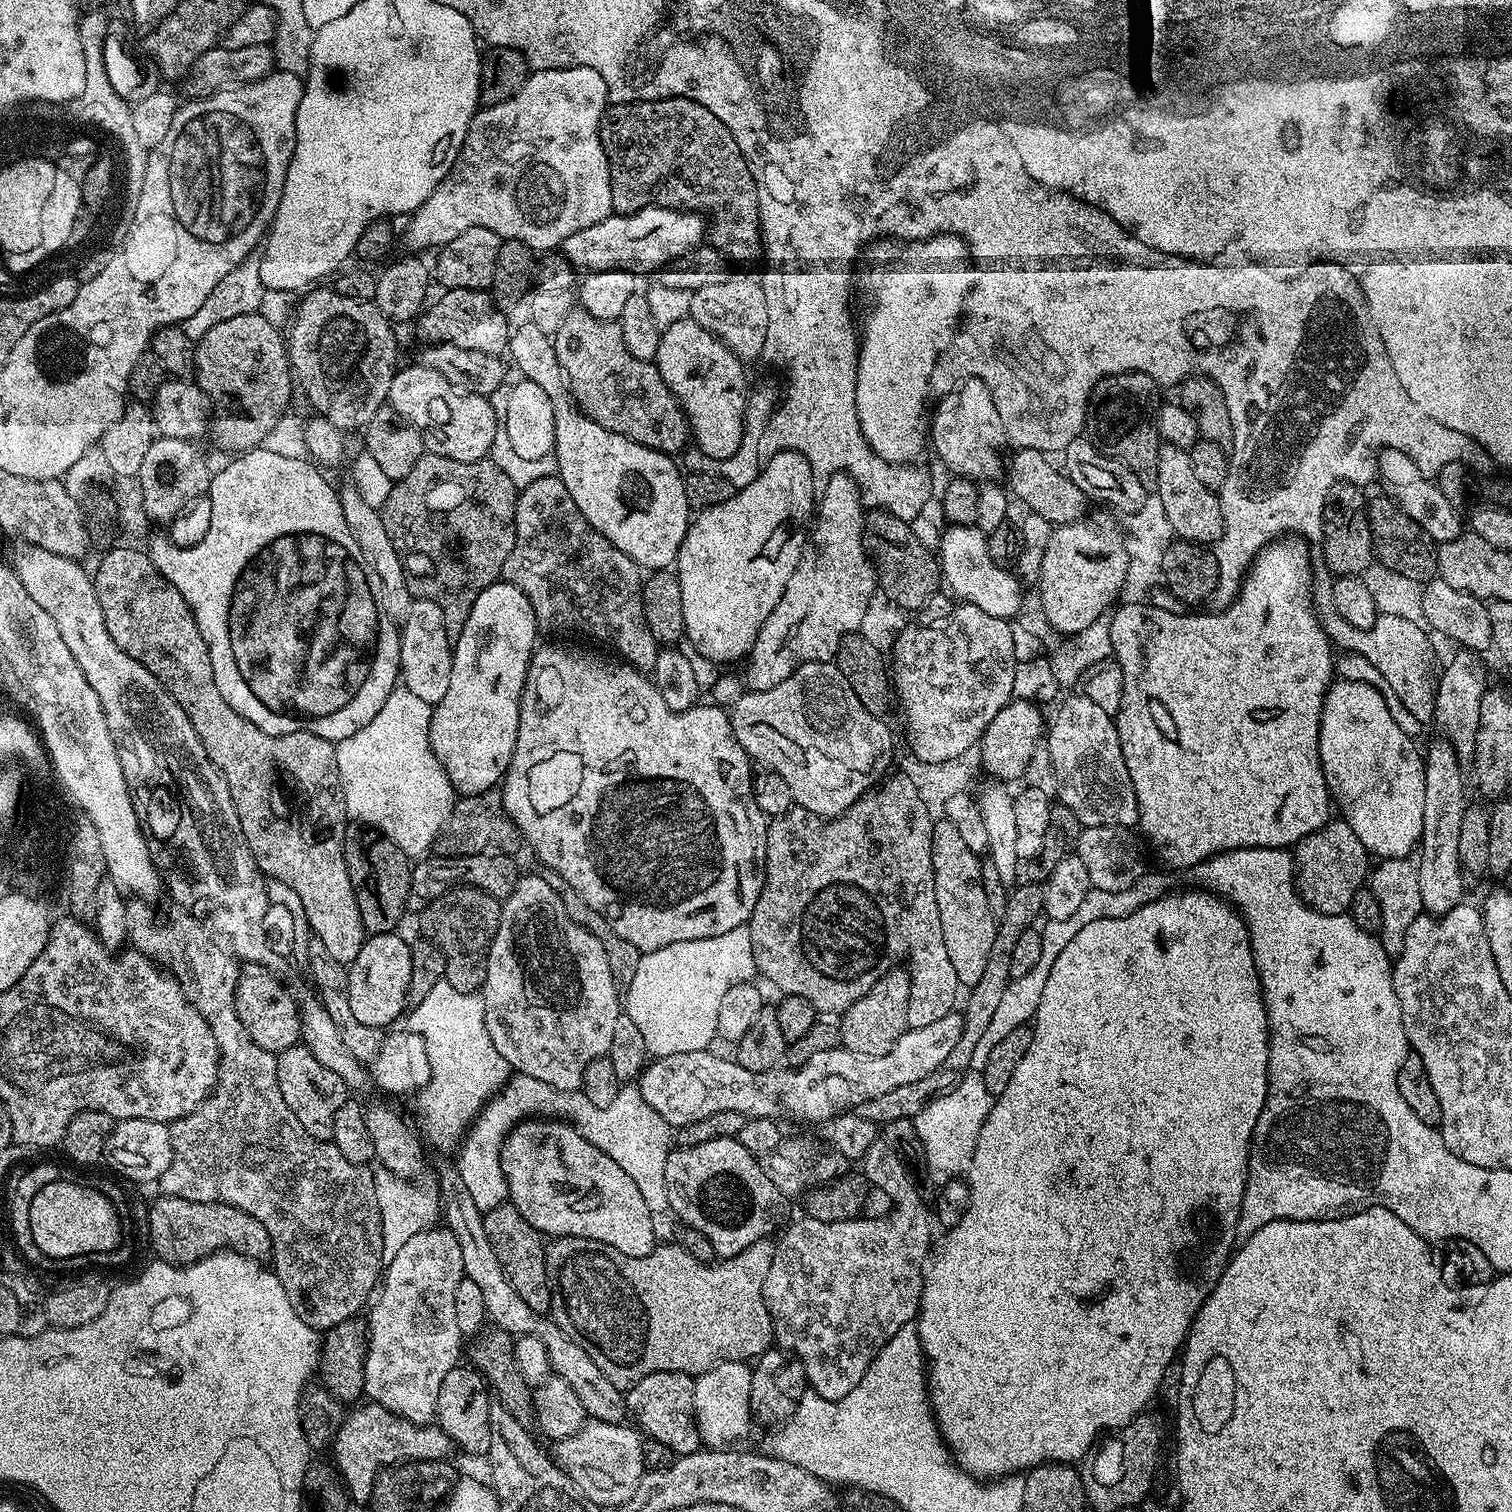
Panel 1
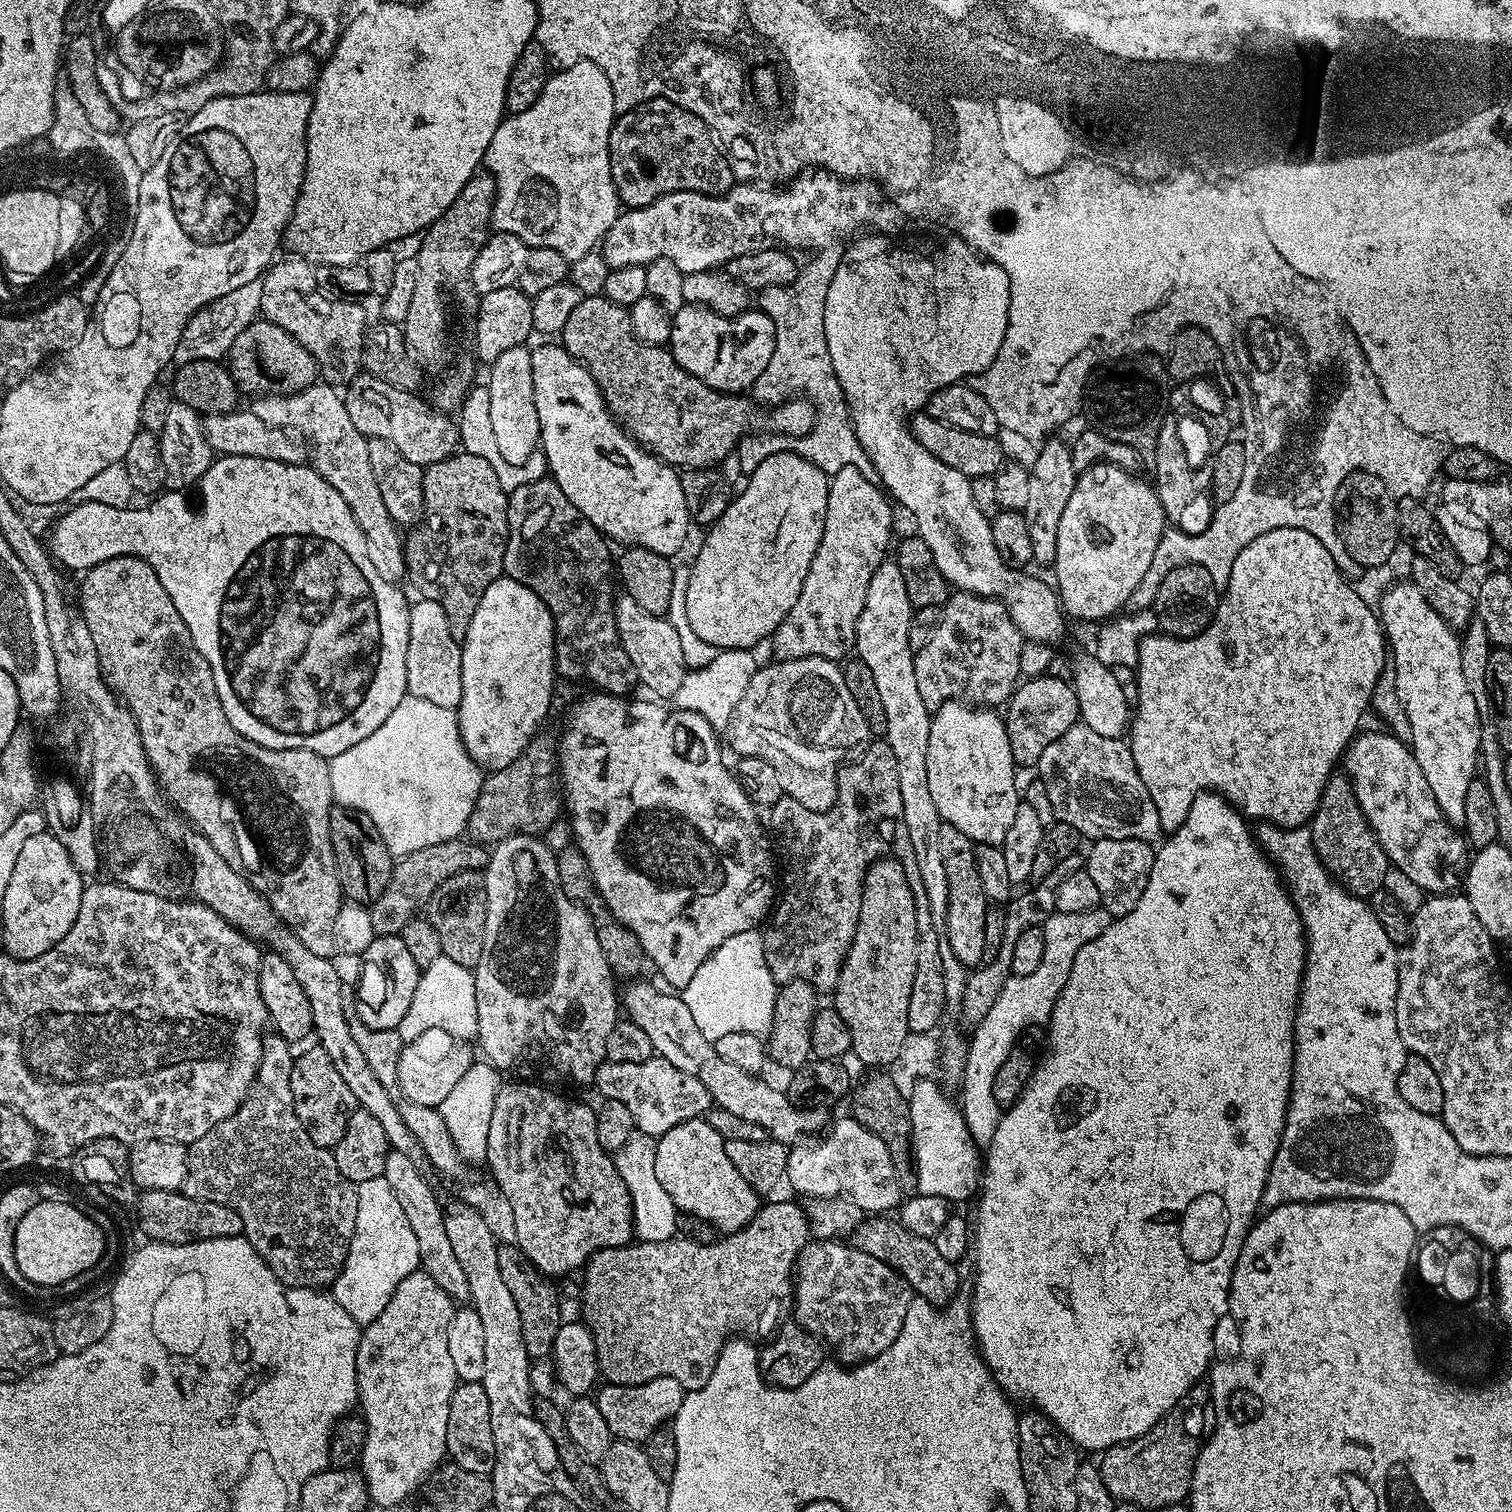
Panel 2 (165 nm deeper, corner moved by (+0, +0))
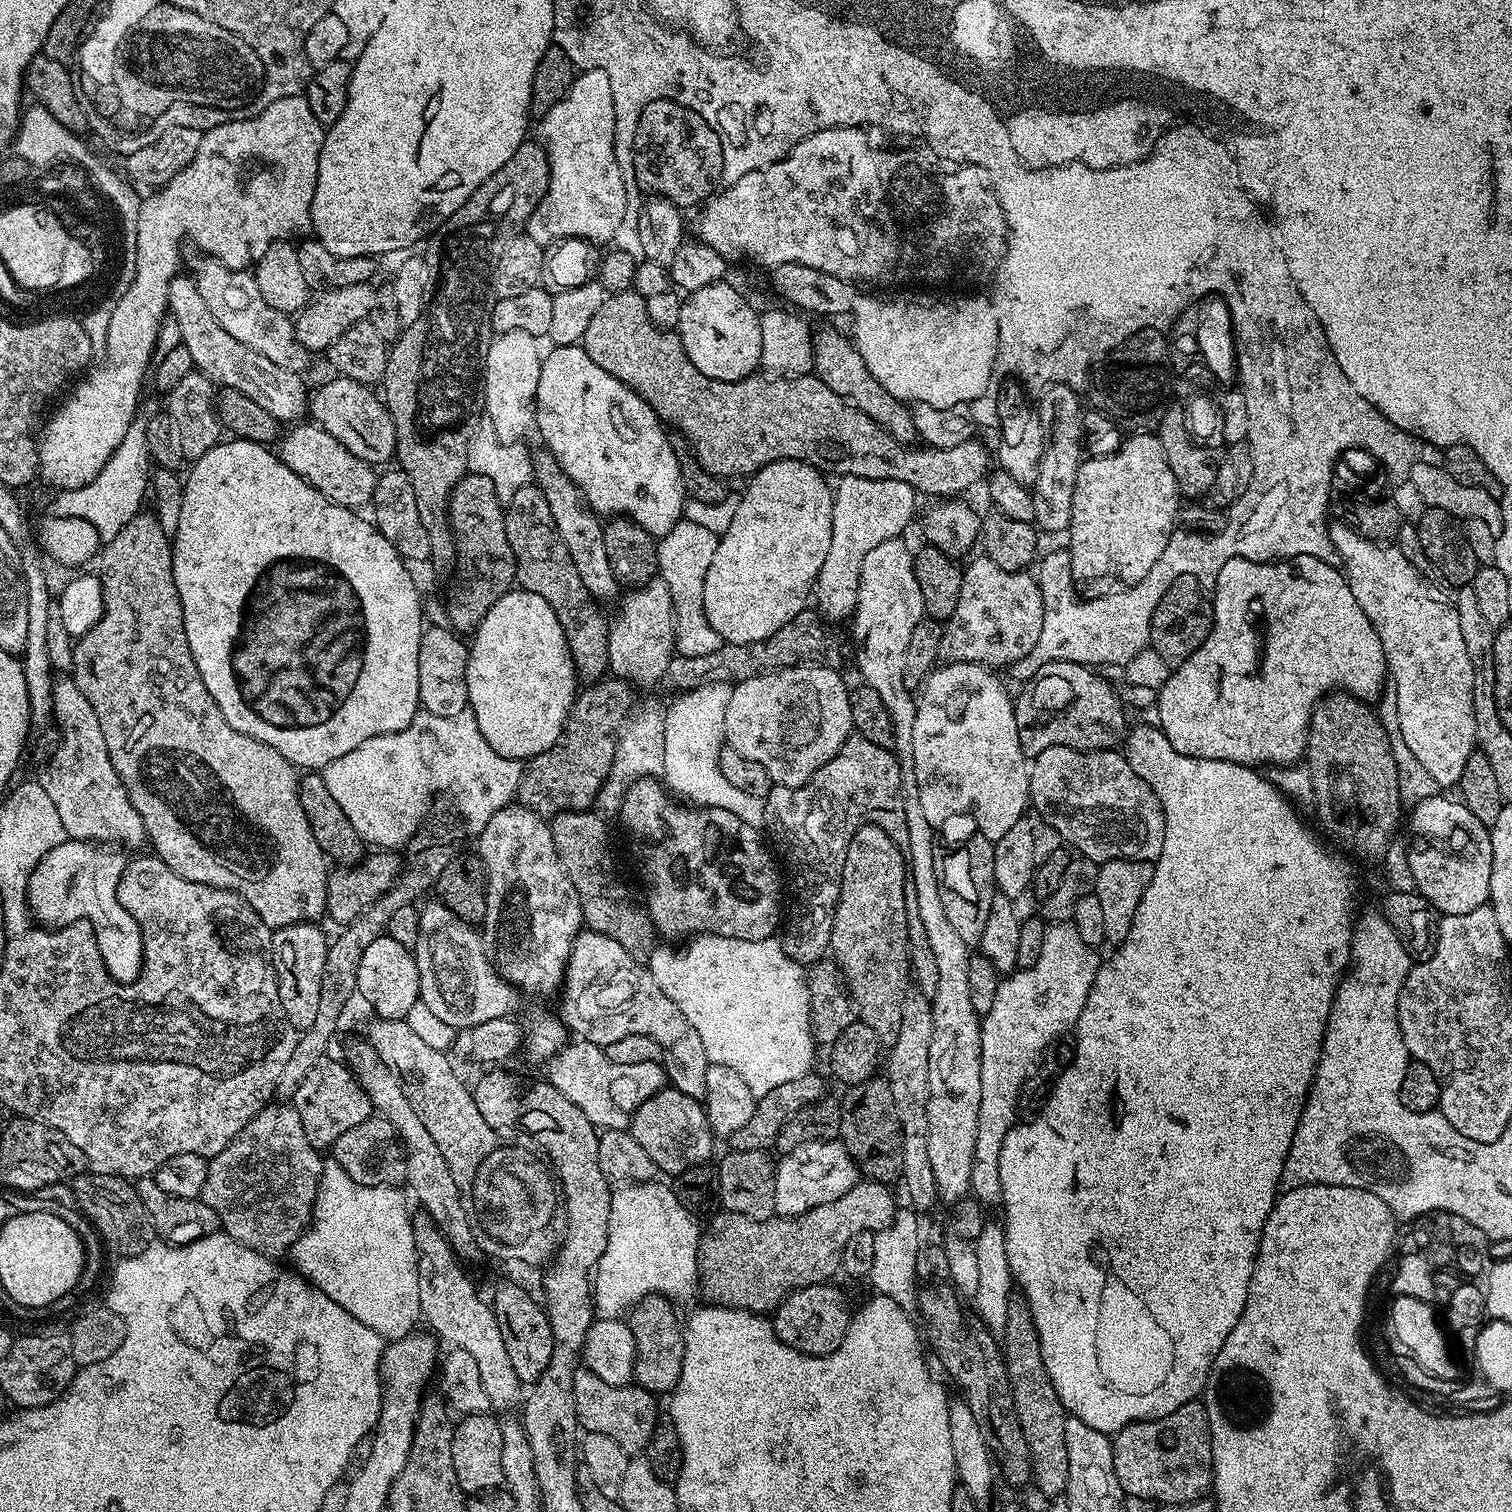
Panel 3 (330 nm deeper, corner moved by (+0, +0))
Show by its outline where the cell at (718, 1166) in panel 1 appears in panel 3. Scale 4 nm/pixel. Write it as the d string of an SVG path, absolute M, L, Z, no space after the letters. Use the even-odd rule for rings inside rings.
M665 1086L658 1094L646 1098L630 1118L630 1131L661 1173L679 1174L713 1159L714 1133L708 1125L705 1105L695 1096L682 1094L675 1086Z

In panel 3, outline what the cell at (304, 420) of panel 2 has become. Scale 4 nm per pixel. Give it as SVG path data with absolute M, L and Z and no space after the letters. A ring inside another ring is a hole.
M177 274L170 282L168 312L171 319L172 316L176 319L176 328L180 331L179 343L190 350L193 365L209 380L224 388L242 390L242 394L254 398L258 406L271 408L277 420L281 422L299 421L303 417L300 415L308 412L310 388L304 385L305 377L299 372L282 370L282 366L274 366L270 358L258 354L258 350L250 350L250 346L238 342L238 338L222 330L222 326L214 322L206 302L202 302L202 294L198 294L196 281L191 275Z

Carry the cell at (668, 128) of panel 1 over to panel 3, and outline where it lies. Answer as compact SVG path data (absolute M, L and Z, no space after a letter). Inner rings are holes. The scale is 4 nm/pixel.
M655 100L642 110L640 125L636 128L632 171L636 174L636 187L641 193L648 192L644 194L669 200L671 204L684 210L691 204L703 205L721 187L720 179L725 179L726 176L720 136L694 110L673 100Z

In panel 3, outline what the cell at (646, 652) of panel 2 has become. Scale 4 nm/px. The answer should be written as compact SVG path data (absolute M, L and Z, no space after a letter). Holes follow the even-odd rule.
M541 450L540 453L537 451L533 455L532 474L535 483L542 490L542 494L546 494L546 502L550 502L550 512L554 514L554 524L562 542L566 542L566 550L570 550L570 558L574 558L574 566L578 569L578 578L582 578L582 586L586 586L588 593L597 602L614 599L618 581L614 570L610 570L610 558L606 558L604 524L601 517L589 508L583 492L564 473L552 452Z

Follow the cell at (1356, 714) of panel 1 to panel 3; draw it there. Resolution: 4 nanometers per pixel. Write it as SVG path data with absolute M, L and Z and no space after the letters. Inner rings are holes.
M1437 794L1422 802L1411 805L1412 817L1407 817L1408 840L1406 851L1410 874L1414 874L1416 891L1428 899L1437 913L1445 916L1470 914L1478 906L1489 903L1488 895L1492 885L1492 834L1489 825L1478 822L1474 814L1459 799L1447 800L1447 795Z

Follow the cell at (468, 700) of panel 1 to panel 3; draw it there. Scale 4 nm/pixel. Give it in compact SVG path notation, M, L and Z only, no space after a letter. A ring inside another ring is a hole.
M510 590L490 606L486 618L474 629L468 650L466 686L468 687L468 708L482 730L482 738L502 758L527 762L538 754L553 748L564 725L572 714L578 695L578 677L572 655L566 642L566 634L558 622L558 614L550 610L546 598L523 590Z

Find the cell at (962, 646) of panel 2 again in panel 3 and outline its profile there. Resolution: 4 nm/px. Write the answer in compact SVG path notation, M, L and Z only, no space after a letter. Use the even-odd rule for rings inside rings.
M986 558L979 559L970 561L968 568L966 564L963 569L958 606L954 606L954 614L943 625L940 660L950 664L983 664L985 668L1000 670L1003 664L1011 666L1034 650L1034 642L1038 642L1038 634L1042 634L1042 590L1039 579L1031 571L1002 570L1002 566L994 566L994 562Z

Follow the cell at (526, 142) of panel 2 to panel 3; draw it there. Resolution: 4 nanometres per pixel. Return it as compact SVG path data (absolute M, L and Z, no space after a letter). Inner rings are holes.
M597 68L581 71L565 96L550 107L546 115L539 117L538 124L539 139L548 151L550 178L542 202L538 202L534 214L528 219L527 236L545 246L566 238L589 242L614 239L616 231L624 224L630 197L626 194L622 170L618 170L618 158L614 158L614 90L610 90L610 78Z

